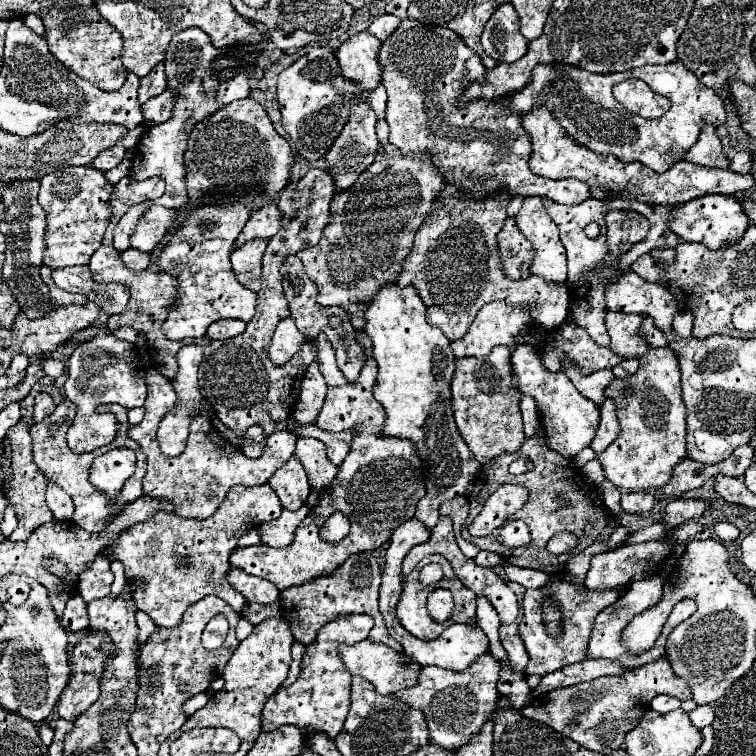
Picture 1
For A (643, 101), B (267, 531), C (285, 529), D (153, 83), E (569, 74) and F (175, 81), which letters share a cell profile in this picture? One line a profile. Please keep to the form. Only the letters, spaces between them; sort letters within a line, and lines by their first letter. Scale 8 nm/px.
A
B C
D
E
F

